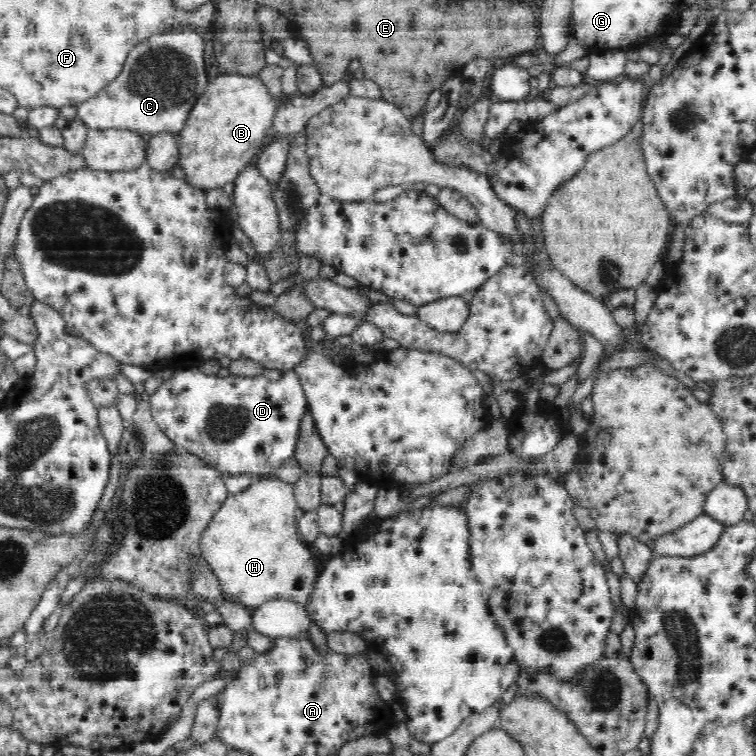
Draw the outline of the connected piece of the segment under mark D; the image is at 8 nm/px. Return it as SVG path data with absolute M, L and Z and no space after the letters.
M198 368L176 369L171 378L149 396L149 401L152 416L160 430L178 449L190 451L190 454L206 462L206 466L212 466L222 474L248 473L255 477L268 475L279 466L293 461L301 422L309 412L305 392L294 370L288 373L265 370L253 377L230 373L222 377L206 375Z

